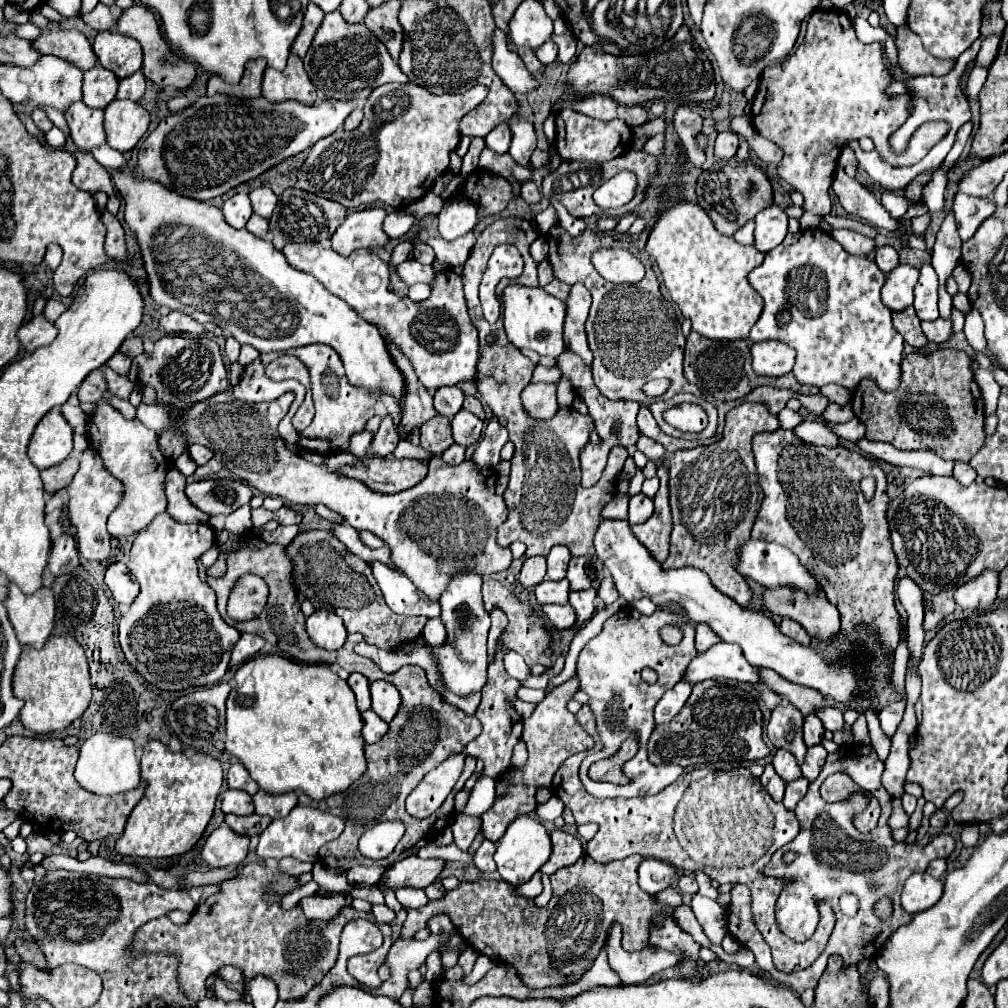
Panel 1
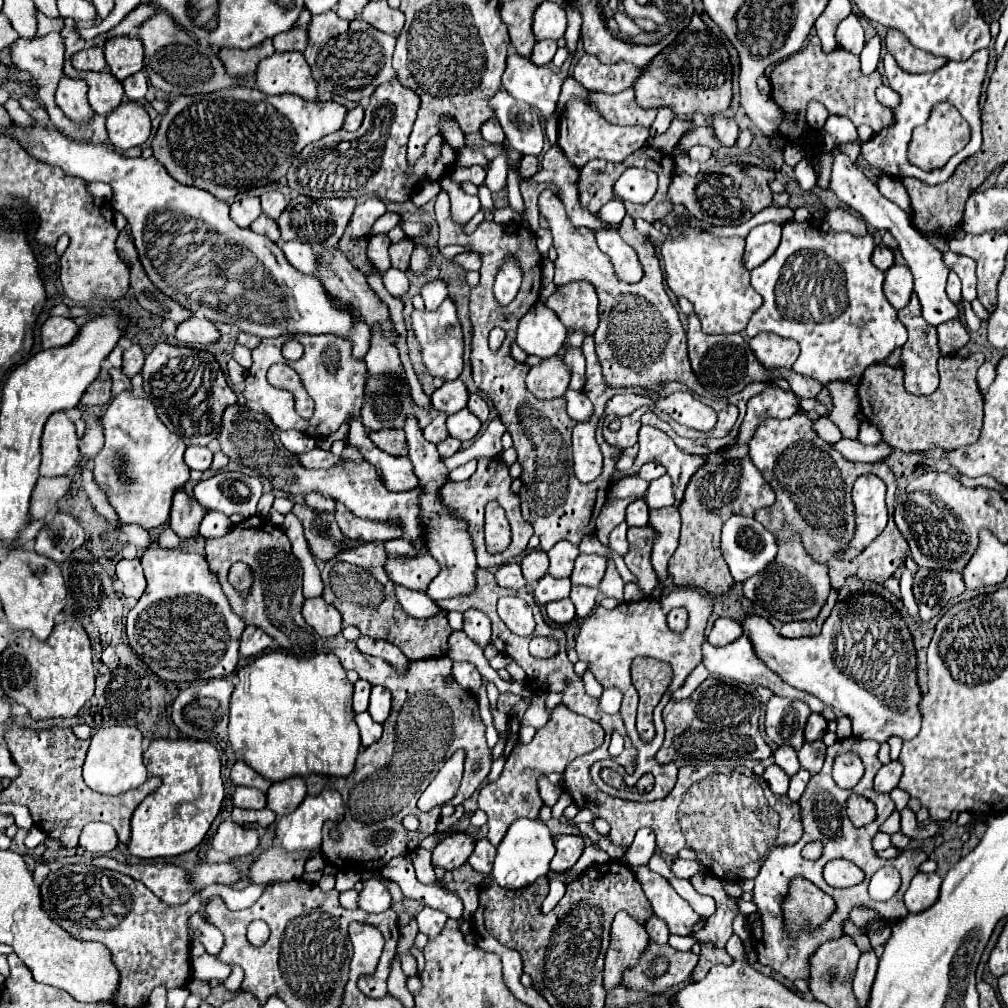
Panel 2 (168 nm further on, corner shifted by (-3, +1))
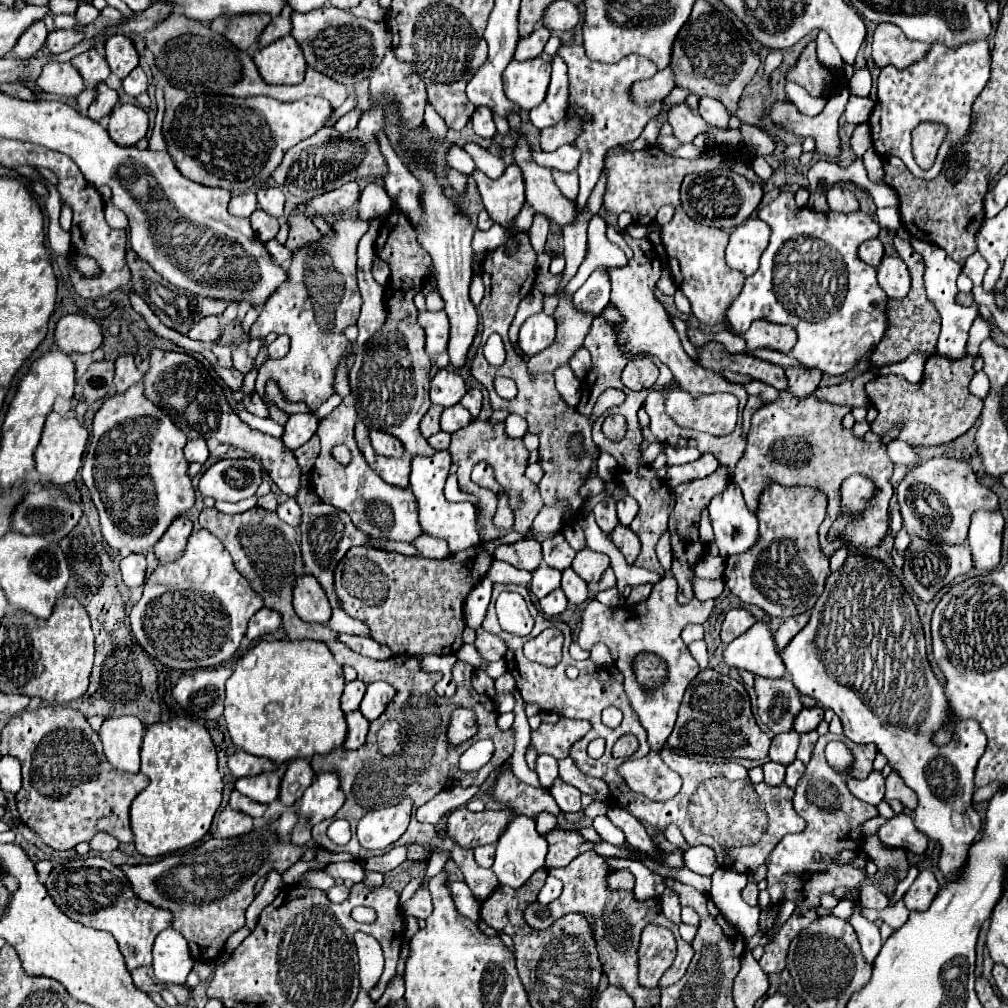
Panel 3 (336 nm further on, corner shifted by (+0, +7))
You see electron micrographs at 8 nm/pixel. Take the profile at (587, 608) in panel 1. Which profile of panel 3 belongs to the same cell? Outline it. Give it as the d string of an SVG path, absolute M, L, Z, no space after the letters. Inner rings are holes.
M572 568L562 572L562 586L560 588L564 590L568 602L574 606L580 606L588 600L588 584Z

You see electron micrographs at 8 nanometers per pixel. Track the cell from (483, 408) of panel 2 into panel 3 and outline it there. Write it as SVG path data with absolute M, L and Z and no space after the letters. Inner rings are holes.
M470 388L466 392L466 396L460 400L460 404L472 414L472 418L476 418L480 414L480 408L482 408L482 392L478 388Z

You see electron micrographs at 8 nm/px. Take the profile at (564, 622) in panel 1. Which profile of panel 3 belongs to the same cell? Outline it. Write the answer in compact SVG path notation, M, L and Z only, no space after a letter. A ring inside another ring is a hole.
M560 588L554 590L552 594L548 594L544 600L540 600L542 612L544 612L546 616L550 616L550 618L562 614L562 612L566 610L566 606L568 606L568 600L566 600L566 596L564 596L564 592L562 592Z

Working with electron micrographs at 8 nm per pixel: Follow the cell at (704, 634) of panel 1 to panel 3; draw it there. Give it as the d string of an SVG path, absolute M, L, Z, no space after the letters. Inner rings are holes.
M732 608L722 622L720 628L720 640L722 644L730 644L734 638L738 638L740 634L744 634L752 624L756 622L756 618L744 610L744 608Z

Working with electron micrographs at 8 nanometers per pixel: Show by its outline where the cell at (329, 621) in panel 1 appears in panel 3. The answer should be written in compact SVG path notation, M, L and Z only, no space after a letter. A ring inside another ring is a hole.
M304 574L294 588L294 610L308 624L324 624L332 616L330 602L314 576Z

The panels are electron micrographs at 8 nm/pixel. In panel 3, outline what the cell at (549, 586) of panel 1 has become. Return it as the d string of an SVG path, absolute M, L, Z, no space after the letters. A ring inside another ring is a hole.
M540 564L534 572L532 572L532 582L530 588L534 592L534 596L540 600L544 596L548 596L550 592L554 592L556 588L560 588L560 570L554 570L546 564Z

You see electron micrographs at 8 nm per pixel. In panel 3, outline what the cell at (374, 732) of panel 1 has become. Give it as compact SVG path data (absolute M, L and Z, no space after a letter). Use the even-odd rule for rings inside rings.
M360 710L346 714L346 722L348 722L348 738L344 742L344 748L358 748L360 744L366 742L368 730L370 730L370 722L360 714Z

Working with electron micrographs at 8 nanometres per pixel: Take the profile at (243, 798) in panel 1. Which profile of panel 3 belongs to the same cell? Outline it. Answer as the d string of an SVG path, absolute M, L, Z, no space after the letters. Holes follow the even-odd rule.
M282 764L276 772L264 772L258 776L248 776L236 780L236 790L244 796L248 796L254 802L260 804L270 804L272 800L278 798L278 788L280 788L280 778L286 770L286 764Z

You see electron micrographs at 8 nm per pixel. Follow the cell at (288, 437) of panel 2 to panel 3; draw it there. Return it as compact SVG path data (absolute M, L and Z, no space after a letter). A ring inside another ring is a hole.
M240 410L238 416L242 418L242 422L246 422L250 428L254 428L262 434L268 434L268 436L274 436L274 438L280 438L284 434L284 426L276 424L272 418L258 418L258 416L250 414L248 410Z

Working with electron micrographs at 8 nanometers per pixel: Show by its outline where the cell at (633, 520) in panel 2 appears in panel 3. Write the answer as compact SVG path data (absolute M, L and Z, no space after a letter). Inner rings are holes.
M624 496L618 504L616 504L616 512L618 512L618 520L624 526L630 526L632 520L638 514L638 502L632 496Z

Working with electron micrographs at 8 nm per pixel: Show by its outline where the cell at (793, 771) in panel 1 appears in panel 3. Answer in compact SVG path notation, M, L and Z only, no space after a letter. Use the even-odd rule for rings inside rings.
M796 730L774 736L772 744L770 744L770 754L768 754L770 760L778 762L778 764L784 764L784 766L794 762L796 760L796 750L798 750L798 740L800 740L800 734Z

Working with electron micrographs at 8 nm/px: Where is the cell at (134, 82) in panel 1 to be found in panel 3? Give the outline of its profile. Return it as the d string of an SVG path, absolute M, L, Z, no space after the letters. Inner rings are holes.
M138 66L134 68L124 80L122 80L122 88L128 96L140 96L142 92L146 92L148 88L148 78L146 78L146 72Z

